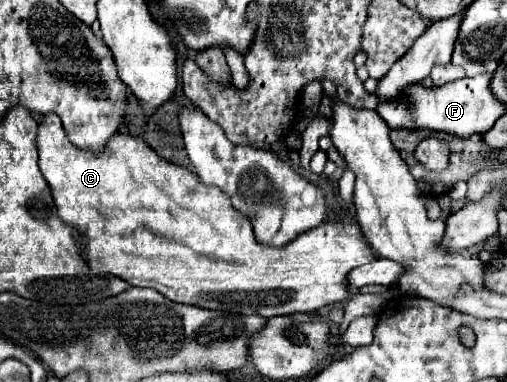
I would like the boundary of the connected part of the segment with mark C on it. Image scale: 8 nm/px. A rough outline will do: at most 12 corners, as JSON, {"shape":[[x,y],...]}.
{"shape":[[38,118],[58,216],[98,274],[264,318],[348,300],[338,220],[258,244],[220,188],[118,132]]}

